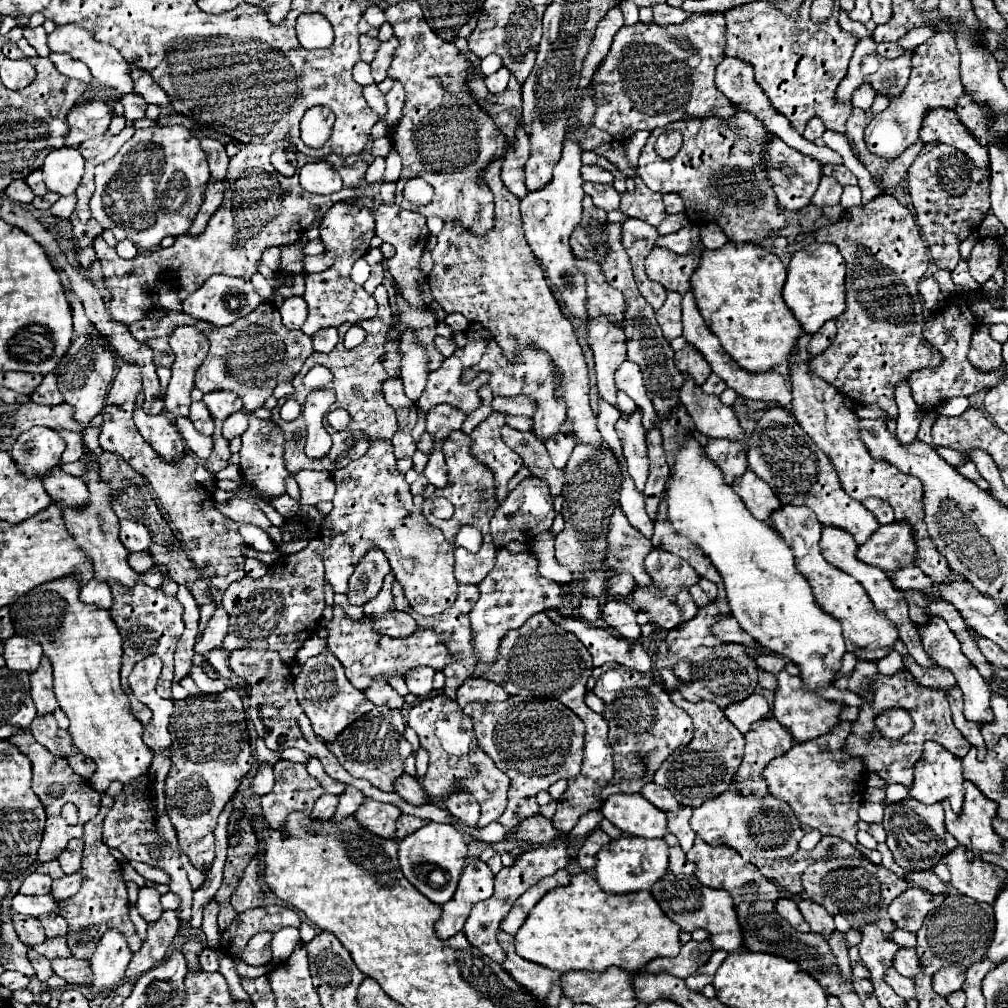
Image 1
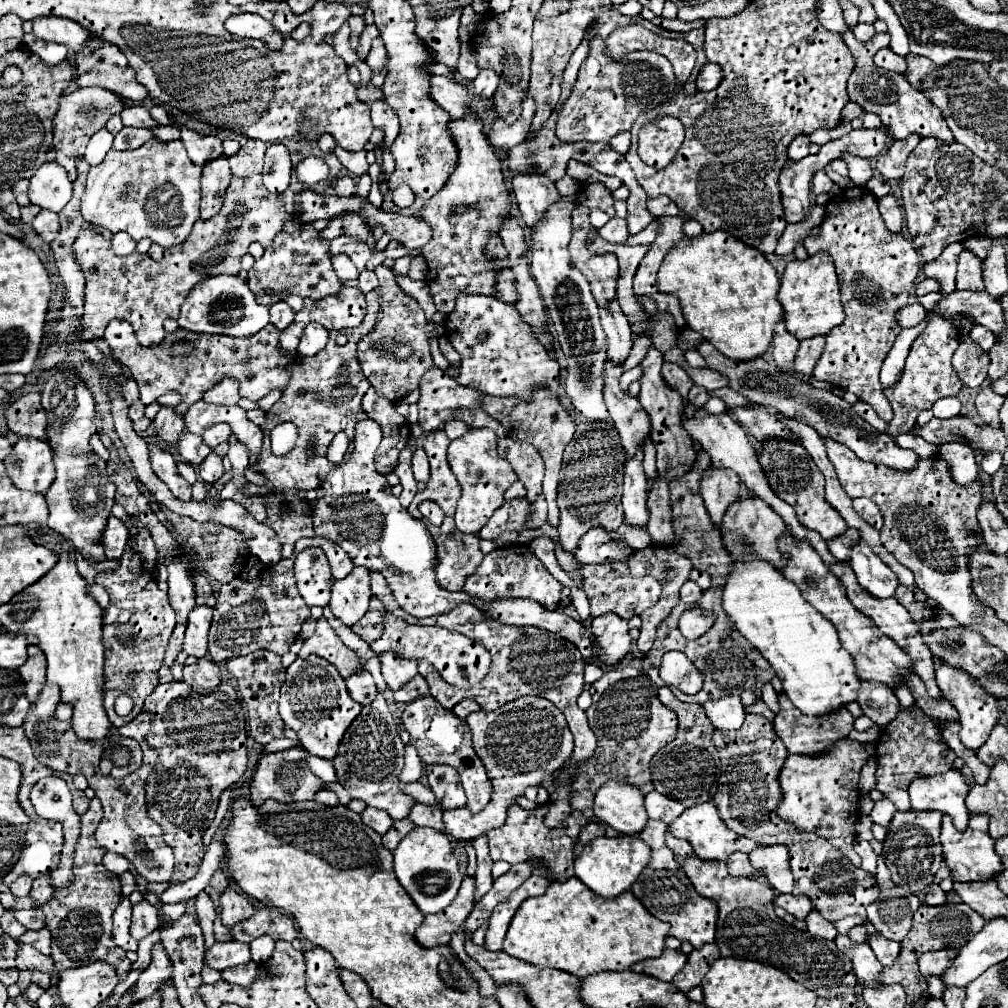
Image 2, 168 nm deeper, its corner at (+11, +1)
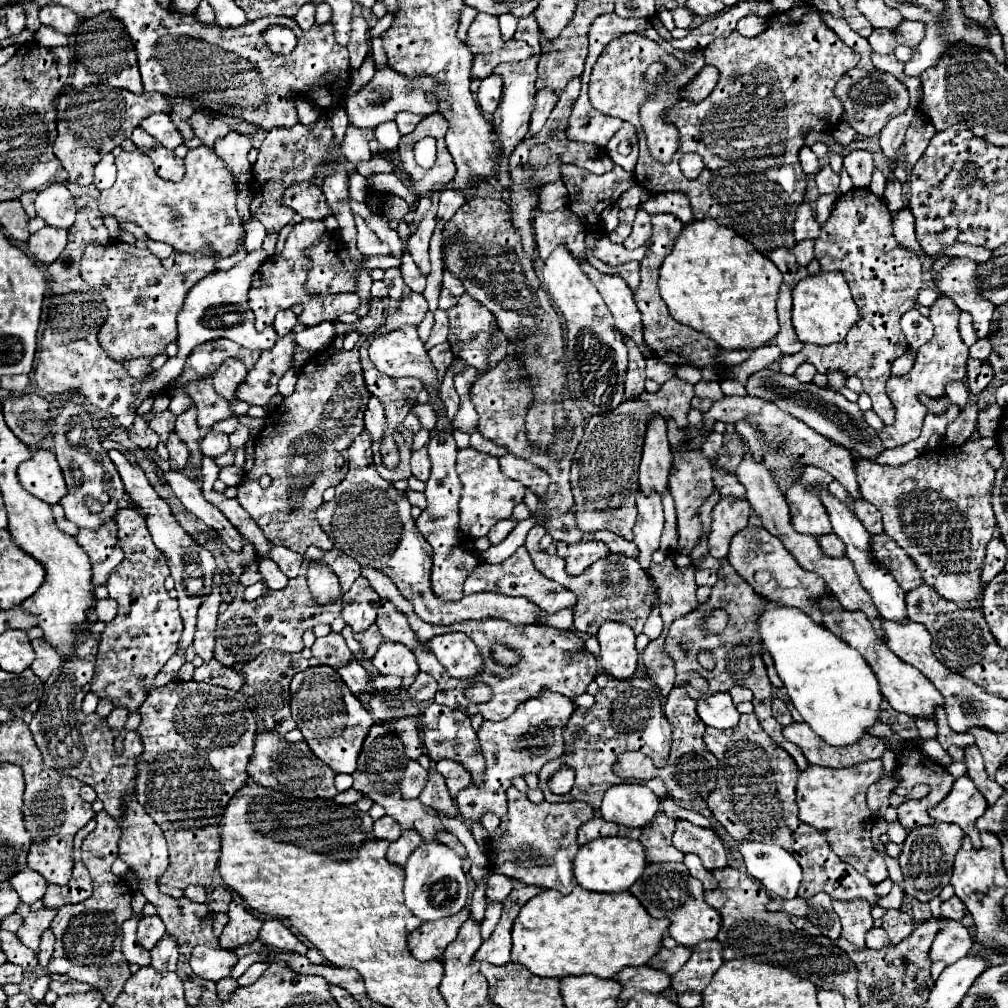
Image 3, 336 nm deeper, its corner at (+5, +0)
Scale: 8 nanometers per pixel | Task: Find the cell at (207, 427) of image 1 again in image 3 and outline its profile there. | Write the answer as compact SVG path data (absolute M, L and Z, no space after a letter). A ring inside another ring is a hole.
M212 378L198 380L186 386L188 396L198 408L198 426L204 430L210 430L214 422L232 416L228 400L224 400L216 390L212 388Z

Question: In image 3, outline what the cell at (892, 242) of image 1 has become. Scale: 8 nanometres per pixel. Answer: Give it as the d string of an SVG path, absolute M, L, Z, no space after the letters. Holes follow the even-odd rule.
M852 188L836 200L830 218L824 222L816 240L814 256L818 258L822 272L842 272L852 290L860 320L838 344L804 344L798 354L782 356L778 370L794 374L802 362L810 362L822 374L840 370L846 376L858 376L864 384L864 392L872 398L872 410L884 420L884 424L892 424L894 406L884 390L884 384L890 378L892 362L908 350L908 342L900 330L900 318L908 310L916 308L918 290L922 286L920 260L912 250L894 240L886 202L864 188Z

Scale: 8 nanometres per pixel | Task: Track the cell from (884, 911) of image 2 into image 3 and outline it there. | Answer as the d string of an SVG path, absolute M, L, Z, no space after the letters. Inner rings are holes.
M888 910L882 918L882 928L888 932L890 944L900 944L914 930L914 920L904 910Z

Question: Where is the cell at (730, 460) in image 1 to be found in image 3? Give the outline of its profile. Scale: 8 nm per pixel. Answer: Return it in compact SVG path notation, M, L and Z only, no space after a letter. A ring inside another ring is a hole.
M720 498L712 510L712 532L708 536L710 554L714 558L726 558L730 540L746 528L750 516L750 504L738 498Z

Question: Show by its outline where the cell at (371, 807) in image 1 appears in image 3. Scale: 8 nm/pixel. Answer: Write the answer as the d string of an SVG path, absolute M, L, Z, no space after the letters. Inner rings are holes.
M384 816L374 822L374 836L380 840L394 842L400 838L400 834L402 834L402 828L400 828L400 824L396 824L396 820L392 816Z

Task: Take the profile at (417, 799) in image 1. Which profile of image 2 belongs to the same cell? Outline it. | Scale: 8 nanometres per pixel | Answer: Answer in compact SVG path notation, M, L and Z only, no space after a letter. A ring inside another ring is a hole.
M416 801L414 803L414 811L410 811L408 815L412 819L412 823L422 825L422 827L432 827L436 831L444 831L444 823L442 823L442 809L438 805L426 805Z

